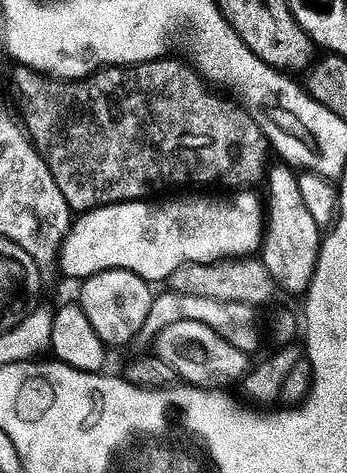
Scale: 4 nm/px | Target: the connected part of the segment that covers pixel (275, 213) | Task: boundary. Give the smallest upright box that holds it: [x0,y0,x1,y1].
[259,164,323,295]

